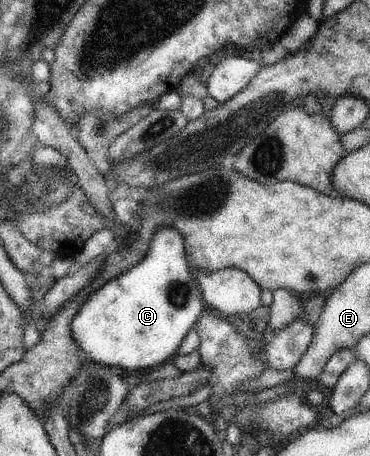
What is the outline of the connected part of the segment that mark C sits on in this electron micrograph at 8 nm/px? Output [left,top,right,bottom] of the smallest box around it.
[70,225,208,372]

